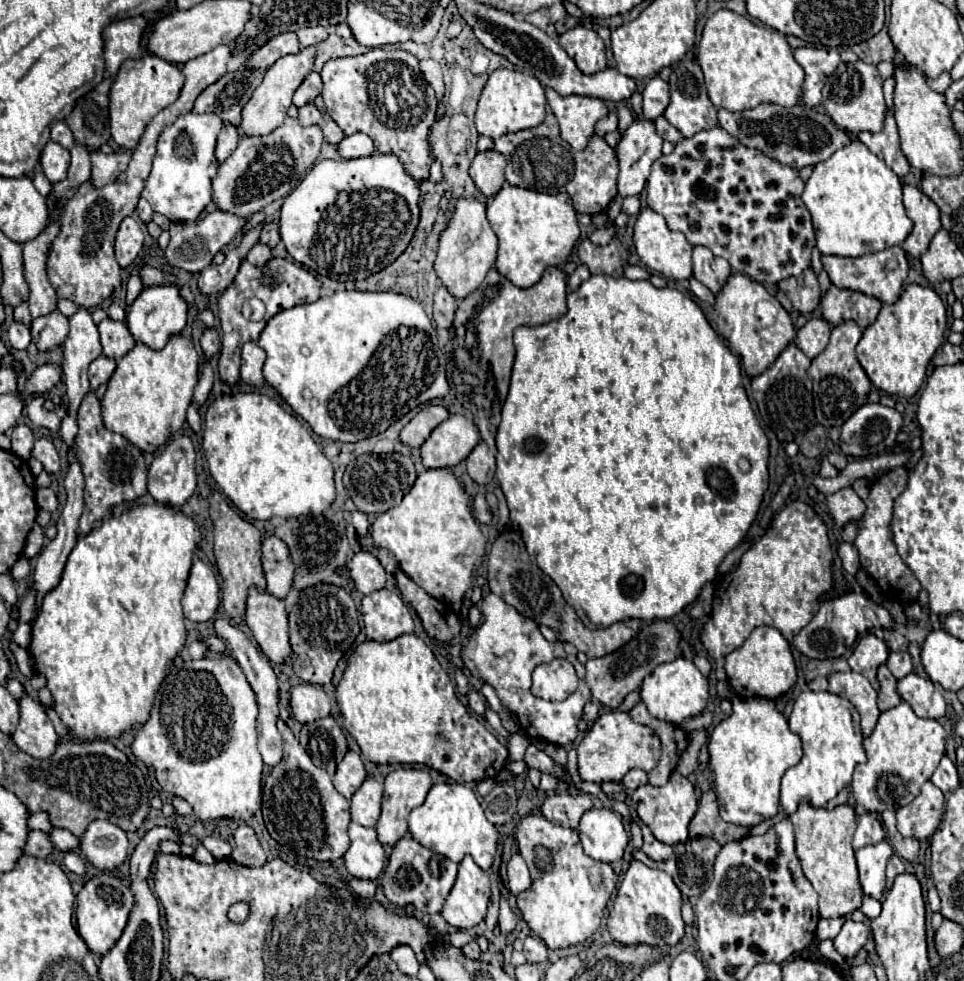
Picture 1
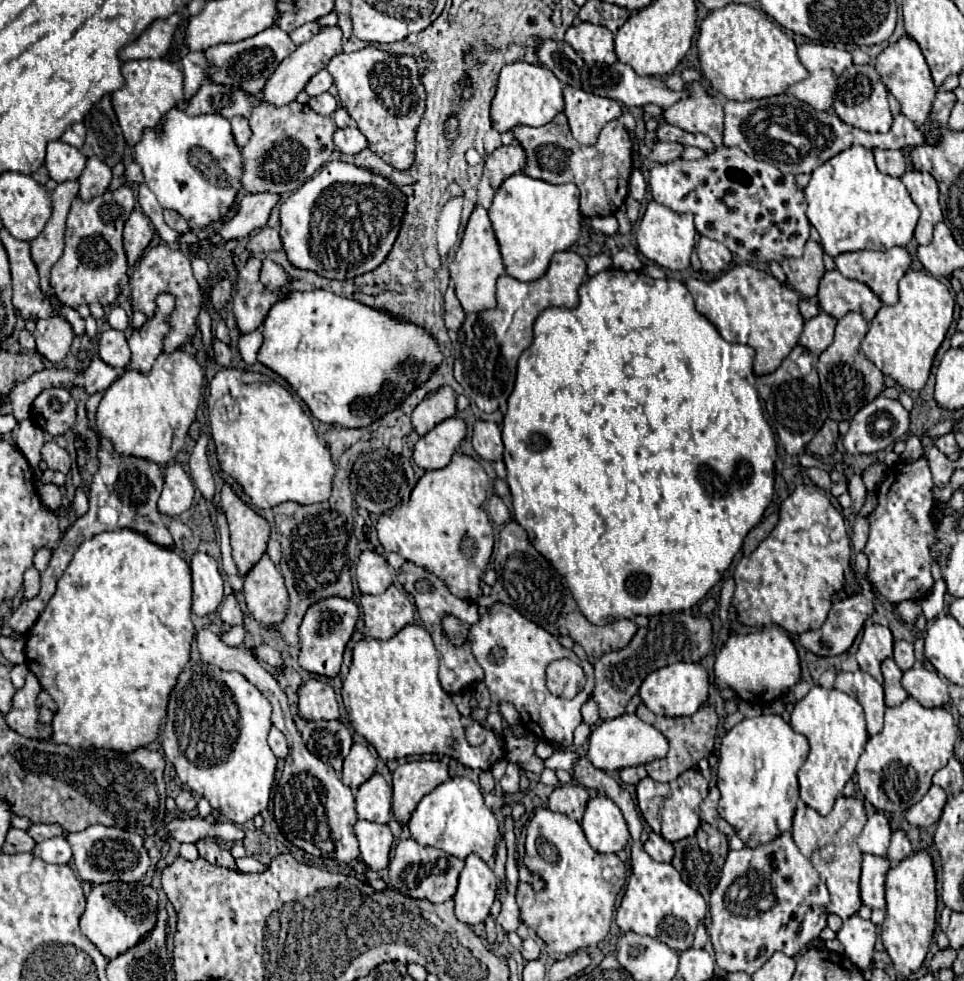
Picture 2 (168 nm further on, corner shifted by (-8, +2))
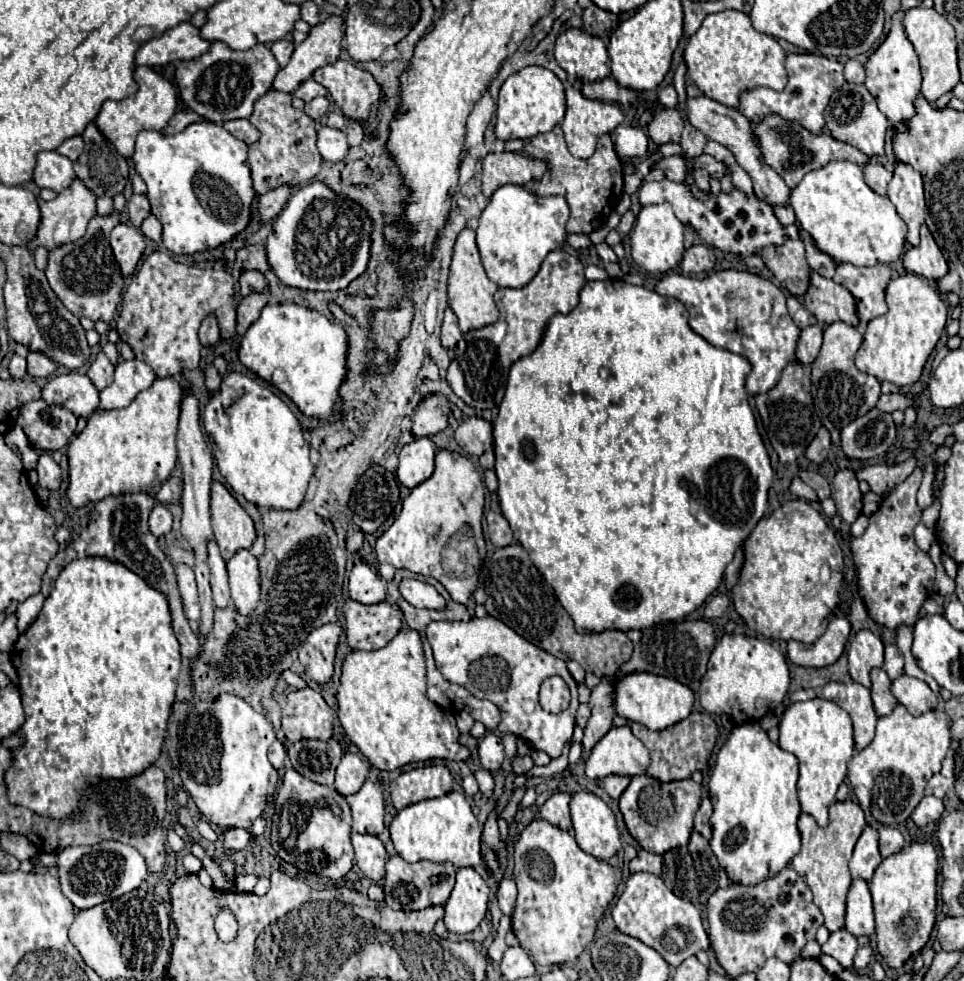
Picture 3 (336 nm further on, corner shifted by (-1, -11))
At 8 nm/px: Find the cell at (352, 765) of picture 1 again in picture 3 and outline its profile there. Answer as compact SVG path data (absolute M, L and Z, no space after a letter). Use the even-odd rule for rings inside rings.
M344 754L342 762L338 764L335 772L335 782L336 790L342 794L342 796L350 796L350 794L356 794L366 776L368 776L368 770L370 770L370 764L364 762L360 756L356 754Z

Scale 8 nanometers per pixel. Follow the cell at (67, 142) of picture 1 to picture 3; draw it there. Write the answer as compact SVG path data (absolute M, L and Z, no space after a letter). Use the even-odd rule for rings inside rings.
M72 136L68 140L64 140L60 146L58 146L58 154L70 158L70 160L76 160L80 154L82 154L82 148L84 148L84 142L80 136Z

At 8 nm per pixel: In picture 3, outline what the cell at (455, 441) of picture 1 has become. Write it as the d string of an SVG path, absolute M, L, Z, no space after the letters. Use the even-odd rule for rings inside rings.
M416 438L400 450L400 464L396 470L398 480L406 488L414 488L434 474L434 456L438 446L430 438Z

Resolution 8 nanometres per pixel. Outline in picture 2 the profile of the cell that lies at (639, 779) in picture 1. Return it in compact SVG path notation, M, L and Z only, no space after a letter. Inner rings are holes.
M637 765L637 767L627 767L627 769L621 769L619 771L619 779L623 783L631 783L631 785L637 785L643 777L647 777L647 771L643 765Z

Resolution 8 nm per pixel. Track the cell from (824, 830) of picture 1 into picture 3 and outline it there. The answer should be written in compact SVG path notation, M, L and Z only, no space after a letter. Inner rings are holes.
M852 800L834 802L830 806L830 824L826 828L818 828L816 822L814 822L814 818L808 816L808 814L800 814L800 818L798 818L798 832L800 832L800 838L802 838L802 848L792 858L790 866L810 886L810 890L814 894L814 904L822 910L822 914L826 918L824 926L830 932L836 932L836 930L840 930L844 926L846 894L848 894L848 888L852 884L848 862L852 858L854 844L860 838L864 826L866 826L864 812Z

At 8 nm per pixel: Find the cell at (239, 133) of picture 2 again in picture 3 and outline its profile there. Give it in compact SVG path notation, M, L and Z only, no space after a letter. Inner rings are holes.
M228 120L228 122L224 122L222 126L224 126L234 138L246 142L248 146L254 144L254 142L258 140L258 136L260 136L258 130L256 130L248 120Z

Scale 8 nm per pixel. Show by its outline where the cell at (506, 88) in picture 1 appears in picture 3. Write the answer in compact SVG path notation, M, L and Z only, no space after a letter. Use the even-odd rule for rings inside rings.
M526 66L520 72L506 78L498 94L496 108L496 126L494 134L498 140L514 140L514 138L532 138L542 132L550 132L556 124L562 122L566 112L564 86L562 82L546 68Z

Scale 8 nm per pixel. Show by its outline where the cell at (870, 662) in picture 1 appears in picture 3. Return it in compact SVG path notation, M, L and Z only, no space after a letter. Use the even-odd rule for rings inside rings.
M860 630L848 650L848 672L854 682L870 688L870 670L882 666L884 644L870 630Z

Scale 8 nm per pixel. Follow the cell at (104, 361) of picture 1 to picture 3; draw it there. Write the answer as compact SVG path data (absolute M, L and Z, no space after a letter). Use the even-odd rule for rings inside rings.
M68 372L52 378L42 388L42 400L46 404L58 404L68 408L74 416L88 418L100 404L100 390L86 374Z

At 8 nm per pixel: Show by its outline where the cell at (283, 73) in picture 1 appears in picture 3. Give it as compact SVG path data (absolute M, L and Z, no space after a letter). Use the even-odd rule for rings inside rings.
M330 16L326 22L314 26L308 38L296 46L290 62L278 70L272 90L294 94L294 90L308 80L314 70L334 64L342 50L342 18Z

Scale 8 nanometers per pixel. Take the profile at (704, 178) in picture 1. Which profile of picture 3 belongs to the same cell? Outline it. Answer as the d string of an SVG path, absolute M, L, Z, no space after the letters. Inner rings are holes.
M662 180L662 182L644 182L638 194L642 206L650 206L658 202L672 204L676 218L684 226L690 226L692 232L696 232L706 246L718 248L722 252L752 256L758 254L764 246L780 246L786 240L786 228L776 218L774 206L762 196L758 196L756 192L744 194L734 186L730 192L720 192L720 194L708 192L706 200L698 200L684 182Z

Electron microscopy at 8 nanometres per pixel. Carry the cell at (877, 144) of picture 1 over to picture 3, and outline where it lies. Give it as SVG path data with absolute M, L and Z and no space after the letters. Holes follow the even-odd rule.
M868 162L864 166L864 176L866 176L866 184L878 192L878 194L886 194L888 190L888 182L892 180L892 172L888 172L882 164L878 162Z

